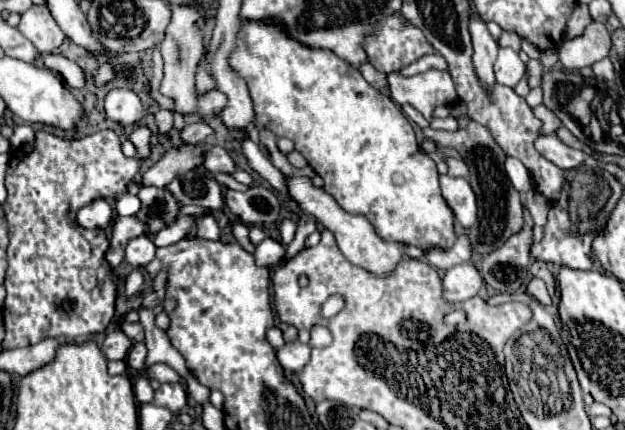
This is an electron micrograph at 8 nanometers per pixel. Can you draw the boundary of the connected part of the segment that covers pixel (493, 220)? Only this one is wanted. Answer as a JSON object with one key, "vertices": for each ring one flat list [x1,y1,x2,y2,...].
{"vertices":[[469,121,467,127,461,127,457,131,433,131,433,129,425,129,423,131,425,139,437,143,439,147,455,147,461,153,461,159,469,165,471,169,471,187,477,195,477,225,473,225,467,235,471,241,471,249,477,255,485,255,491,253,495,249,499,249,499,245,503,245,511,235,519,233,523,229,523,207,521,207,521,199,519,199,519,191,511,185,511,181,507,179,505,171,503,171,503,163,505,163,505,153,503,149,495,143,495,139,491,137,491,133,475,123]]}

